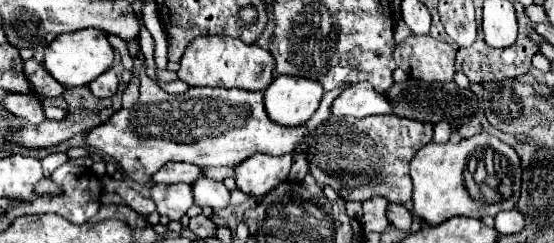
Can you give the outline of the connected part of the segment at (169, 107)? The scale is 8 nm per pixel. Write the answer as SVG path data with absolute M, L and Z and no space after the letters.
M140 72L140 98L138 102L124 110L116 110L104 124L96 126L88 134L88 144L92 150L114 158L122 172L130 176L140 186L152 182L154 172L166 162L190 162L196 166L238 166L246 158L262 152L270 156L298 154L308 150L308 140L304 138L306 126L302 128L278 128L266 120L266 110L262 108L262 92L248 92L238 88L188 88L184 94L166 94L146 72Z

